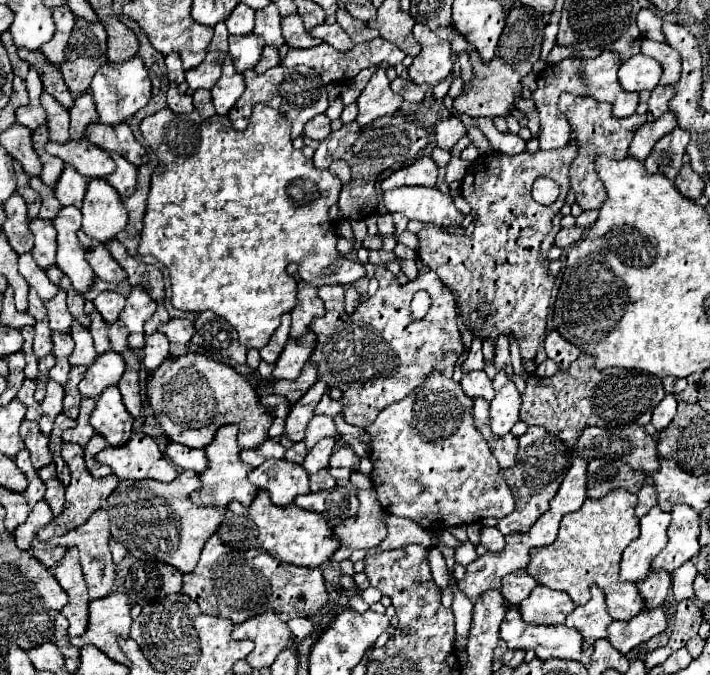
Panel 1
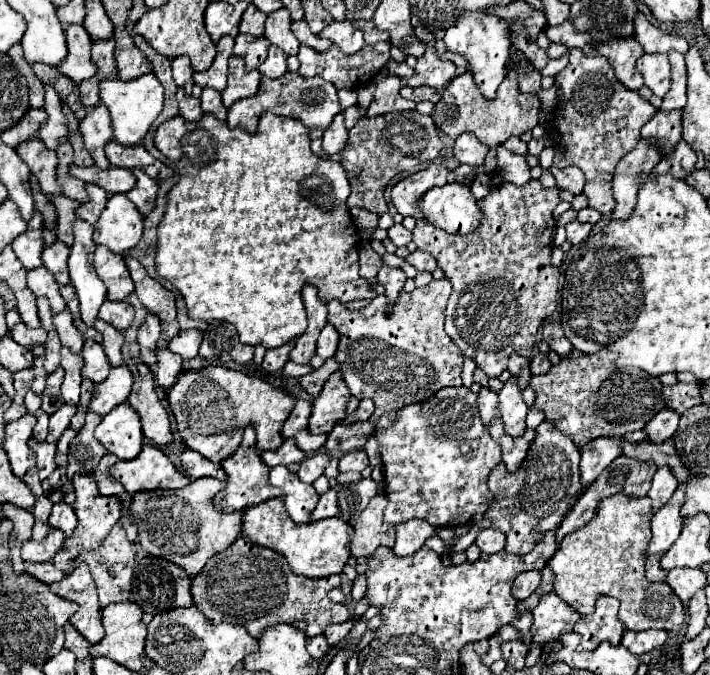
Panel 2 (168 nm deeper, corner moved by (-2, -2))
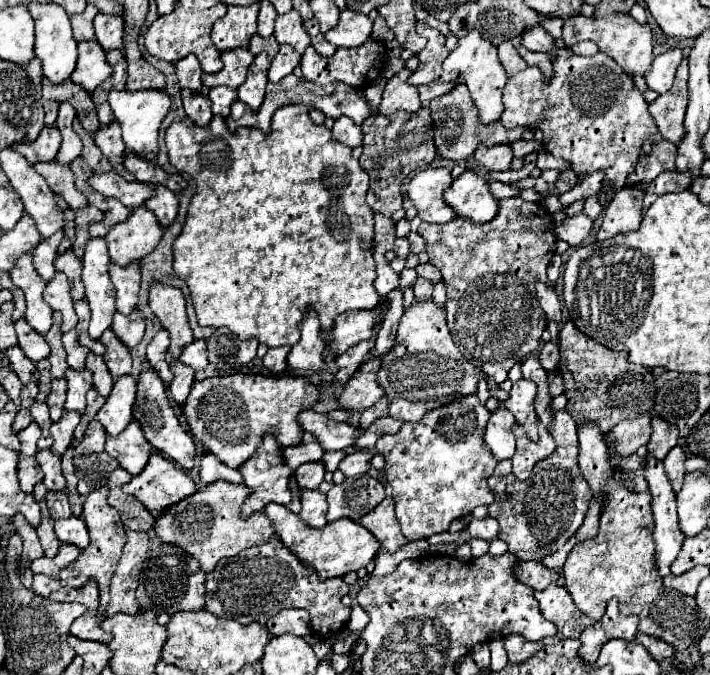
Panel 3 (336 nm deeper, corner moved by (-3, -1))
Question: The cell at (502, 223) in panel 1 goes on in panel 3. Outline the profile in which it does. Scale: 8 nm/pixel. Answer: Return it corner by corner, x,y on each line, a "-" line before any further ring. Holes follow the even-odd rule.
502,199
500,213
488,223
473,223
460,217
444,225
422,222
418,233
426,239
430,263
444,277
444,285
448,289
448,329
456,347
490,379
496,383
506,381
508,371
538,349
540,337
548,323
536,301
536,281
550,283
546,269
556,253
556,233
550,213
540,203
526,203
524,199

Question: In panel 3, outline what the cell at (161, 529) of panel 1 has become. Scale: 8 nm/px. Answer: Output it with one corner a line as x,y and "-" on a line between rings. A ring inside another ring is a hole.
224,481
210,483
192,497
180,501
180,505
172,505
164,517
156,519
154,529
158,539
164,543
174,543
186,553
192,553
192,557
196,557
200,567
208,573
218,565
220,559
234,557
240,551
268,543
274,537
274,525
264,513
254,513
250,519
240,517
240,507
250,493
252,491
246,485
232,485

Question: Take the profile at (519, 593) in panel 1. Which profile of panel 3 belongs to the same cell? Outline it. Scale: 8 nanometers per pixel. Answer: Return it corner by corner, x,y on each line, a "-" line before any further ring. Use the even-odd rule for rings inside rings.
518,561
512,571
514,571
514,577
520,583
524,583
524,585
528,585
532,589
544,589
550,583
556,583
562,577
562,571
548,569
546,565
538,563
538,561
528,561
528,563

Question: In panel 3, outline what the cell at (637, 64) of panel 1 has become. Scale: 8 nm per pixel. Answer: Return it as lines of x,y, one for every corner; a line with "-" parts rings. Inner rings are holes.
670,49
658,55
652,63
652,69
646,73
648,87
654,89
656,93
666,93
674,83
674,75
680,61
682,61
682,49

